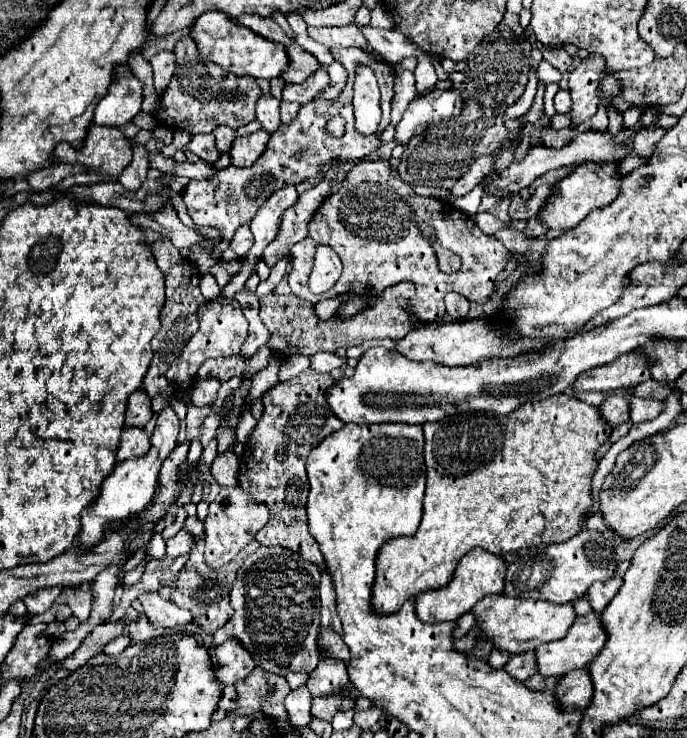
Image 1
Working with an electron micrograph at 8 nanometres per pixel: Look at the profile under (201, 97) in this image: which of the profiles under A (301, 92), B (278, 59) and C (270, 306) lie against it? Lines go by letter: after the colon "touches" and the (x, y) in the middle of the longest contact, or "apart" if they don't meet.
A: apart
B: touches (215, 62)
C: apart

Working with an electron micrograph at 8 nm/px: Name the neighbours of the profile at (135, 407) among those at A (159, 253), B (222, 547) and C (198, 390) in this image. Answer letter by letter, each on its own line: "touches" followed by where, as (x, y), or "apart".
A: touches (145, 393)
B: apart
C: apart

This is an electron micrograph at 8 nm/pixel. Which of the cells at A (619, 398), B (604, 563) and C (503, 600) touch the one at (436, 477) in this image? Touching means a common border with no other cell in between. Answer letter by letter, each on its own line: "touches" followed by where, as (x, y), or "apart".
A: touches (602, 418)
B: touches (564, 539)
C: apart

